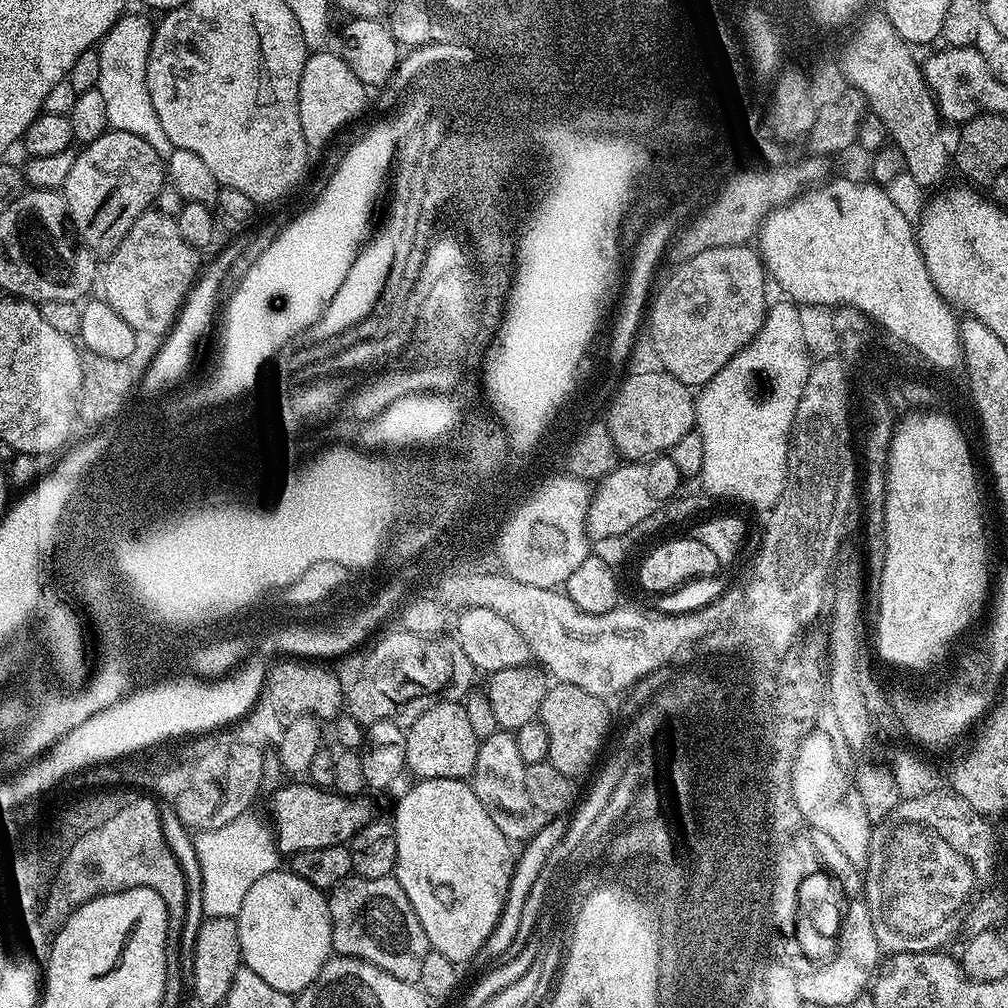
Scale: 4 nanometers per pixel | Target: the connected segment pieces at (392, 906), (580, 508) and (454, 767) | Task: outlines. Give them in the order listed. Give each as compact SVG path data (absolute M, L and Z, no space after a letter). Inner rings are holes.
M353 874L338 887L331 889L327 901L332 923L332 950L336 956L352 956L355 960L365 960L386 970L386 974L394 974L394 978L402 978L402 982L416 984L420 981L430 945L426 930L422 930L422 922L418 922L418 914L414 914L414 906L410 906L410 898L406 898L406 890L402 890L395 875L386 878L362 878Z
M570 474L563 485L545 484L541 492L534 498L520 502L514 512L501 523L492 543L492 550L499 562L502 573L518 582L526 582L530 586L557 589L565 583L578 566L591 555L591 537L587 533L588 511L591 508L593 487L586 480Z
M447 700L430 706L413 724L407 725L404 745L406 746L407 771L421 780L450 778L464 780L471 777L474 762L478 758L480 739L475 736L470 718L463 703Z

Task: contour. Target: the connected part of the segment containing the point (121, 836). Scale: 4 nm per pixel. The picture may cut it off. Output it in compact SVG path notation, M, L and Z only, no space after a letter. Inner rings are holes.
M140 794L135 803L120 811L98 832L98 856L94 863L94 878L103 893L123 892L126 889L152 888L167 902L169 933L181 933L186 924L176 924L176 912L187 921L190 906L186 876L178 858L165 840L162 828L162 810L153 797Z

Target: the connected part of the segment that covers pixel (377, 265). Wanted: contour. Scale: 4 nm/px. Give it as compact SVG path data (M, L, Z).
M374 238L369 239L365 246L359 249L342 286L327 305L321 317L301 334L303 338L319 345L327 343L357 323L363 322L368 315L375 311L381 295L387 287L393 260L393 250L389 240L382 238L379 241L374 241Z

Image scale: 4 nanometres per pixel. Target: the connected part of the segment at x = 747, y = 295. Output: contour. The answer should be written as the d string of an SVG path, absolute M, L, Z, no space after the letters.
M747 243L702 250L677 268L680 269L660 289L655 289L647 305L646 332L648 328L652 348L660 359L659 367L678 378L678 382L685 384L689 390L696 390L708 384L714 374L718 374L718 370L722 370L736 352L741 352L764 325L764 317L770 307L768 292L764 289L766 269L759 251Z

